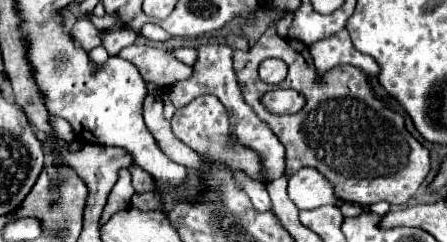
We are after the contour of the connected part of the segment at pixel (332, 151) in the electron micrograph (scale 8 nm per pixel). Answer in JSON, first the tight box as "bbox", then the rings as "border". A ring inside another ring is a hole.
{"bbox":[233,21,429,207],"border":[[[271,21],[255,47],[233,53],[233,69],[245,101],[249,101],[257,117],[269,125],[285,147],[285,177],[291,177],[303,167],[319,169],[325,159],[355,159],[355,197],[341,197],[341,191],[335,189],[339,201],[357,203],[361,207],[369,207],[379,201],[405,205],[415,197],[419,185],[429,173],[429,151],[405,129],[399,113],[393,113],[373,97],[367,75],[361,69],[353,65],[337,65],[319,77],[307,49],[309,47],[301,41],[279,37],[277,21]],[[269,57],[281,59],[289,67],[287,79],[279,85],[267,85],[259,79],[257,67]],[[271,89],[295,89],[303,93],[305,107],[295,115],[269,113],[259,99]]]}

